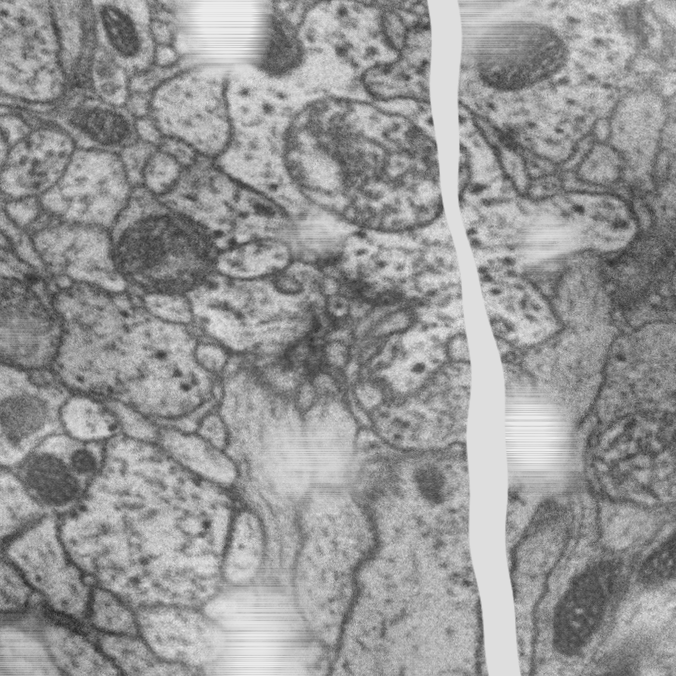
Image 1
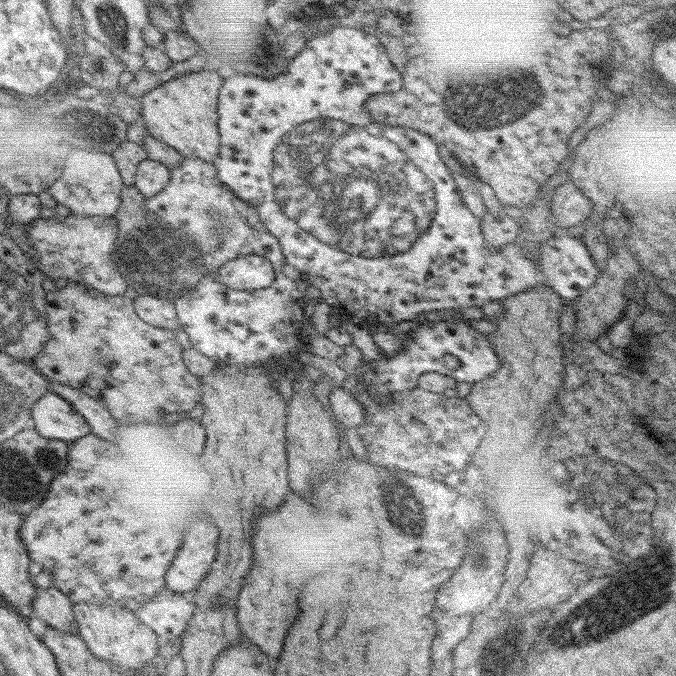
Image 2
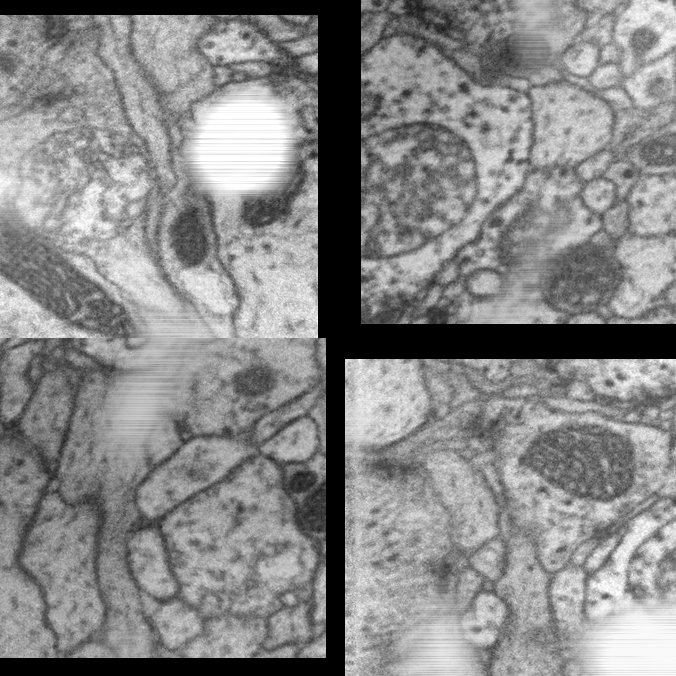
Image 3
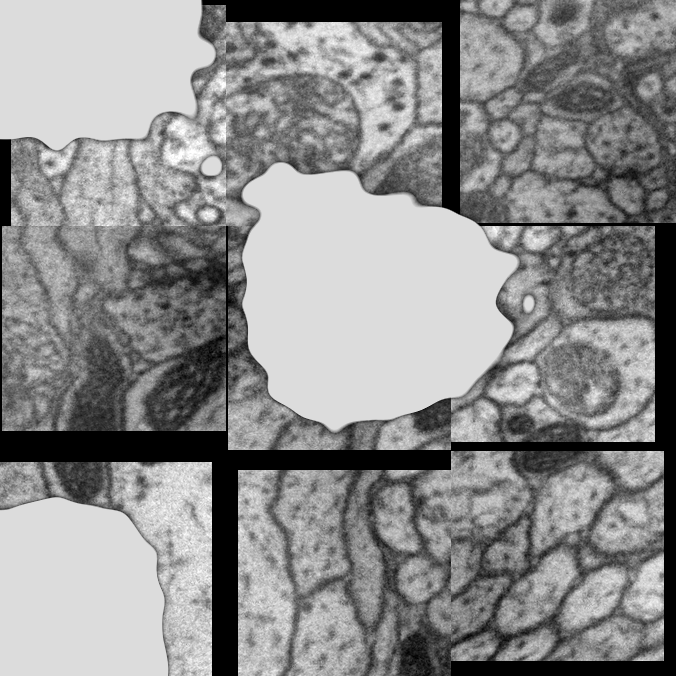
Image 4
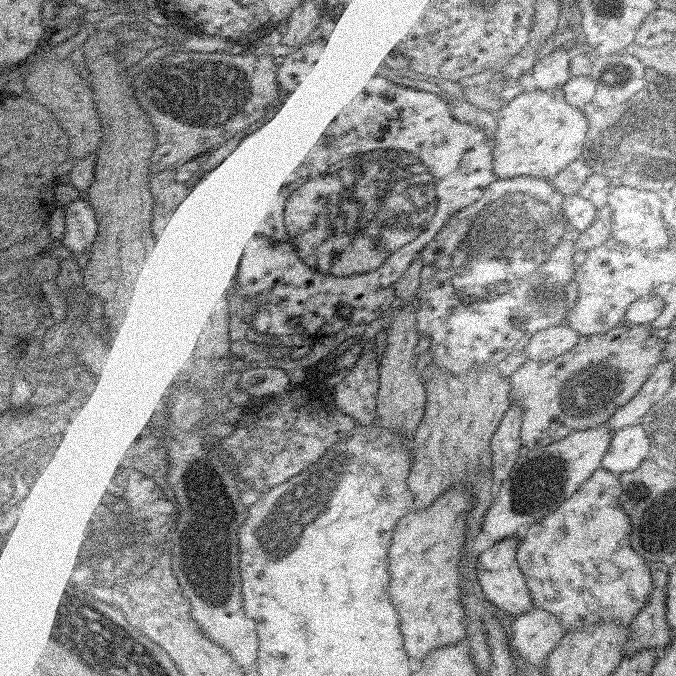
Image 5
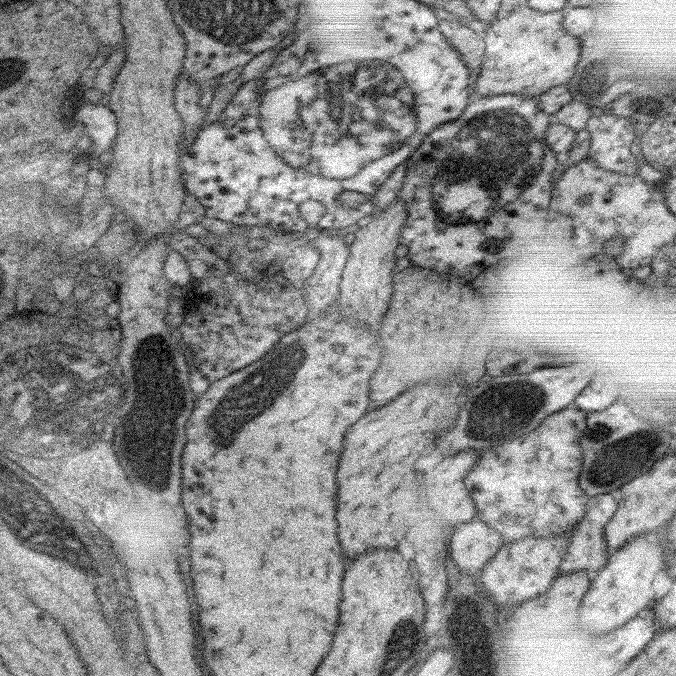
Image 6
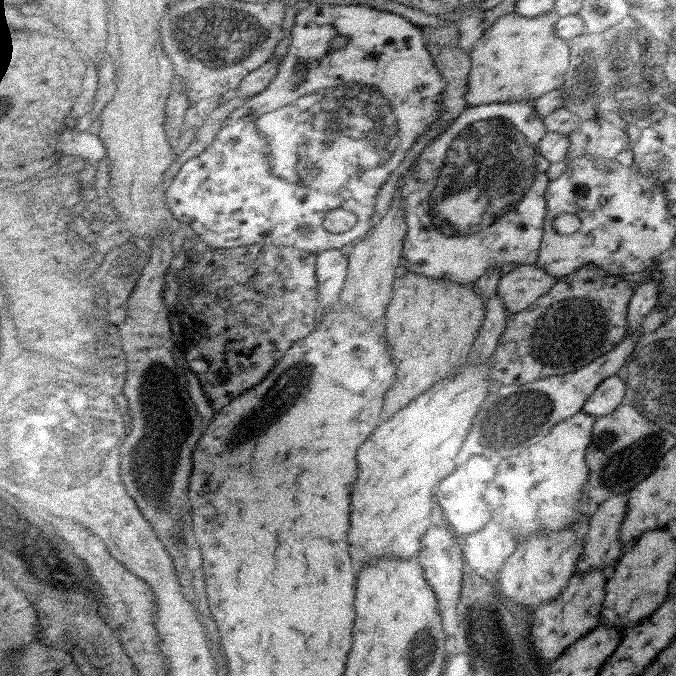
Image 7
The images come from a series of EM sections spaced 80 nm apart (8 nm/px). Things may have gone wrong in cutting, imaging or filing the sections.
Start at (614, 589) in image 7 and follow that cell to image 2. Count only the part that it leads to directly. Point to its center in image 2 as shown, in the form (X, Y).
(28, 657)

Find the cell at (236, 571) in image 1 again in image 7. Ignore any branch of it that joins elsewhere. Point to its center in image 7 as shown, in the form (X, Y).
(460, 495)

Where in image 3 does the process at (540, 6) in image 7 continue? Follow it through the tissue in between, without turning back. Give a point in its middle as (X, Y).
(580, 60)

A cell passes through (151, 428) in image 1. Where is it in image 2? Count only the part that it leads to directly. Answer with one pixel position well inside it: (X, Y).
(103, 425)

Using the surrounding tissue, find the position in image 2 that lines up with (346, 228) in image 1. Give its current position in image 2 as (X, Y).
(326, 252)

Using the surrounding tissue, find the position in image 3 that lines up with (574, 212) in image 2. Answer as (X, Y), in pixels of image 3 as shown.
(490, 572)

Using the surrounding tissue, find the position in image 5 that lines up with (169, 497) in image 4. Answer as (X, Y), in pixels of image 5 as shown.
(299, 593)

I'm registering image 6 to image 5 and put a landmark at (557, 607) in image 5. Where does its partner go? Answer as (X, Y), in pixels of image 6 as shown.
(493, 529)

